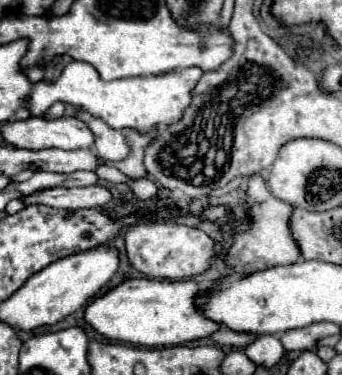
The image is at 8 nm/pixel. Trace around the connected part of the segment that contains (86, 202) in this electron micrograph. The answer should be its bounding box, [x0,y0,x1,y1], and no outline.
[21,186,111,210]

